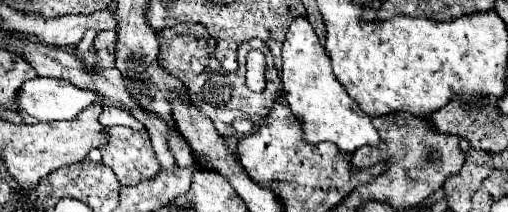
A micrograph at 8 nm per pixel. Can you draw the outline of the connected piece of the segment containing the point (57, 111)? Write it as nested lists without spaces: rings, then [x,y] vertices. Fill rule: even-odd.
[[[31,79],[19,91],[19,109],[39,121],[75,119],[97,99],[95,91],[79,89],[65,79]]]

